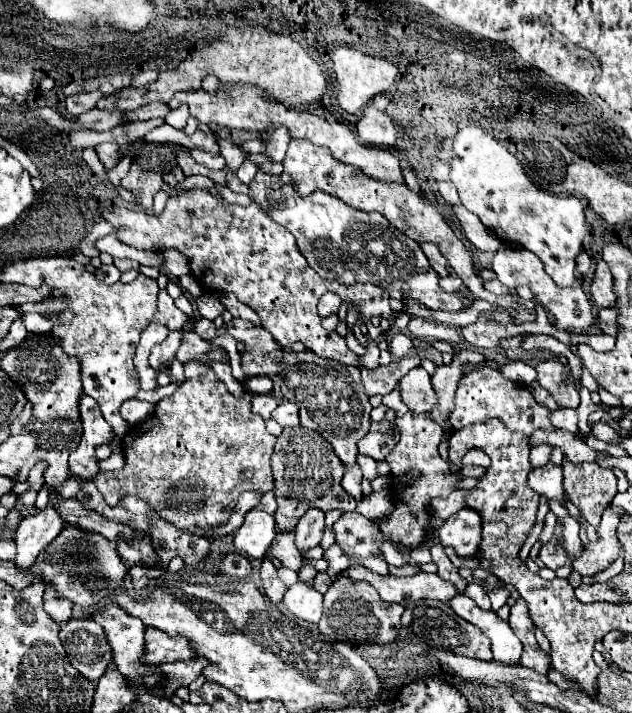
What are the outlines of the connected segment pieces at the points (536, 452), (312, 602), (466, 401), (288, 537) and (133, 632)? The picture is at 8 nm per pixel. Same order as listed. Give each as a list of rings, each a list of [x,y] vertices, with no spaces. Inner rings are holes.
[[[540,445],[540,447],[534,447],[532,451],[530,451],[530,463],[532,463],[532,467],[542,467],[542,465],[546,465],[548,463],[548,459],[550,459],[550,445]]]
[[[298,581],[292,587],[288,587],[282,603],[288,609],[288,613],[296,619],[318,623],[322,617],[322,593],[308,583]]]
[[[476,367],[470,373],[462,377],[462,383],[458,383],[458,391],[454,397],[454,411],[450,415],[450,423],[454,429],[464,429],[474,423],[486,423],[490,419],[502,419],[510,431],[522,431],[524,435],[532,435],[536,429],[552,431],[552,423],[548,419],[548,409],[538,405],[530,393],[528,387],[522,383],[514,383],[502,377],[498,369],[492,367]]]
[[[286,533],[286,535],[276,535],[274,543],[270,545],[268,553],[272,557],[276,557],[284,567],[298,571],[302,567],[302,555],[294,545],[294,533]]]
[[[108,603],[104,609],[98,609],[94,615],[92,615],[92,621],[100,623],[104,633],[106,633],[106,639],[114,651],[114,663],[118,667],[118,671],[130,679],[138,679],[138,677],[144,677],[146,679],[146,685],[148,687],[154,687],[158,681],[160,681],[160,671],[156,669],[156,665],[144,665],[140,661],[142,657],[142,641],[144,641],[144,623],[138,621],[138,617],[132,617],[130,613],[122,611],[118,605],[114,603]]]

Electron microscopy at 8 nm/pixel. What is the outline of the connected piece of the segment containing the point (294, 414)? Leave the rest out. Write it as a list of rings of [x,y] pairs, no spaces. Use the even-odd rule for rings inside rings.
[[[282,401],[276,411],[272,413],[272,419],[278,421],[282,427],[294,427],[300,425],[298,421],[298,405],[290,403],[290,401]]]

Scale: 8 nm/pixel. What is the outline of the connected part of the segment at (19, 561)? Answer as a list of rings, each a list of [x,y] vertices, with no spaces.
[[[52,503],[38,515],[28,515],[16,531],[16,567],[20,571],[30,571],[42,549],[52,543],[52,539],[62,531],[62,517],[52,507]]]

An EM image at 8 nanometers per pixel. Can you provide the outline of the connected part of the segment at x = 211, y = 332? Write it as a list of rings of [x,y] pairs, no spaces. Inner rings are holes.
[[[204,317],[196,319],[196,321],[192,323],[192,329],[194,329],[204,341],[212,341],[212,339],[216,337],[216,327],[214,327],[214,323],[212,323],[210,319],[204,319]]]

